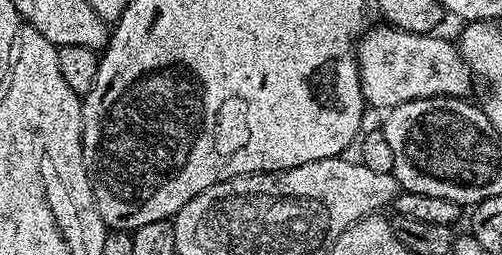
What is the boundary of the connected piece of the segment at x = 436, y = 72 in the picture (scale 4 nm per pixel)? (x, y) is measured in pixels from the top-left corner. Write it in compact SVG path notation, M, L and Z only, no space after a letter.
M383 27L369 28L360 38L356 47L356 58L360 64L360 82L364 92L365 102L377 111L387 111L396 105L401 105L414 99L427 97L459 97L469 96L472 89L474 74L468 66L468 61L460 53L459 44L455 40L447 41L441 35L430 33L404 33L401 29Z

